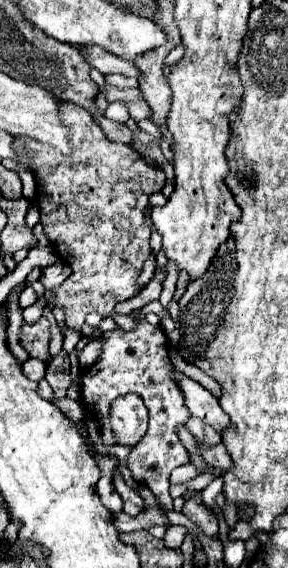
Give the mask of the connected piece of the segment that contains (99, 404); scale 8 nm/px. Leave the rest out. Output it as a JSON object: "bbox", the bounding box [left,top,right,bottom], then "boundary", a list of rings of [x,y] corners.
{"bbox":[79,320,191,510],"boundary":[[[141,320],[133,330],[115,328],[111,332],[103,332],[101,354],[95,364],[91,364],[81,374],[79,386],[83,406],[99,420],[101,440],[105,446],[113,442],[111,426],[107,424],[107,404],[123,392],[135,392],[143,398],[149,410],[149,430],[127,456],[127,468],[133,480],[139,484],[143,482],[165,510],[173,510],[173,498],[169,494],[171,470],[189,464],[189,452],[177,436],[177,426],[183,426],[185,420],[189,420],[191,412],[185,408],[183,392],[173,378],[173,362],[169,358],[169,344],[163,328]]]}

